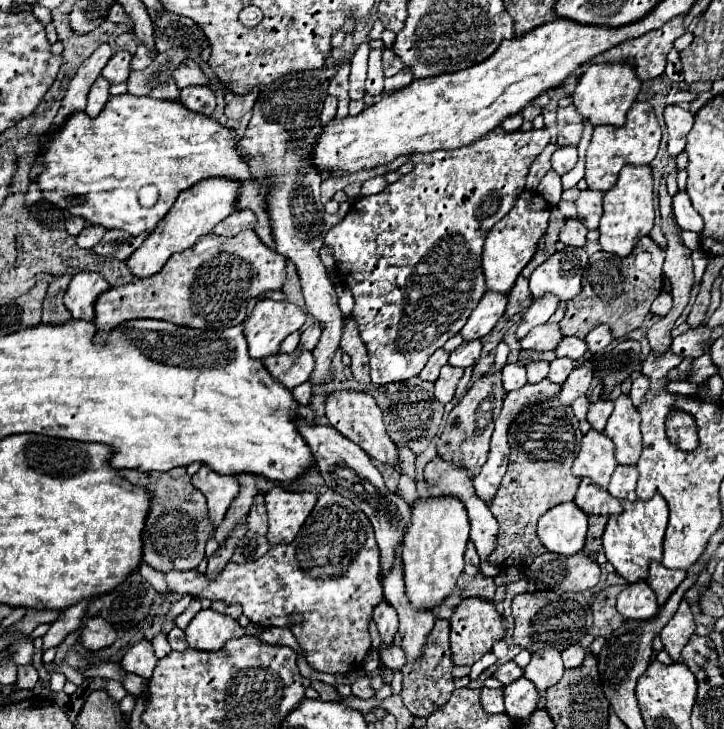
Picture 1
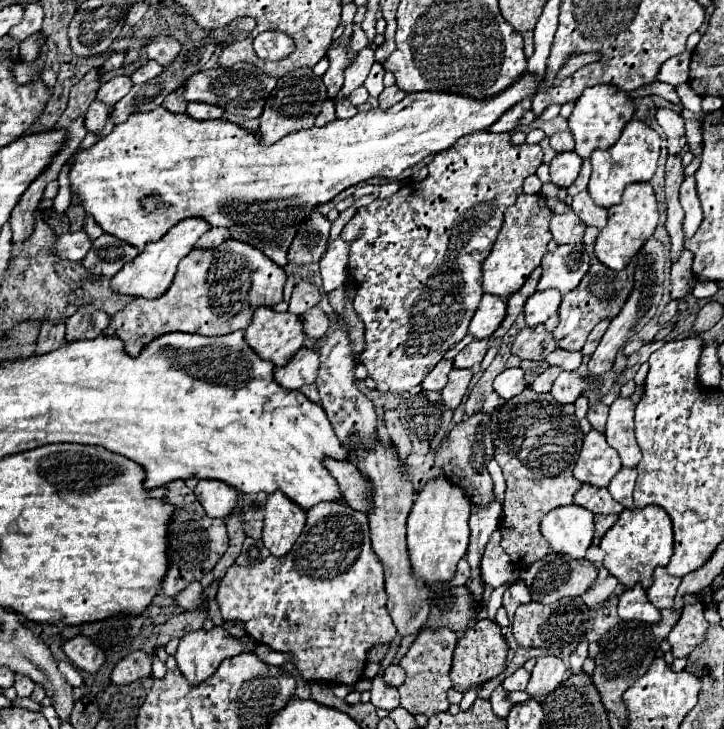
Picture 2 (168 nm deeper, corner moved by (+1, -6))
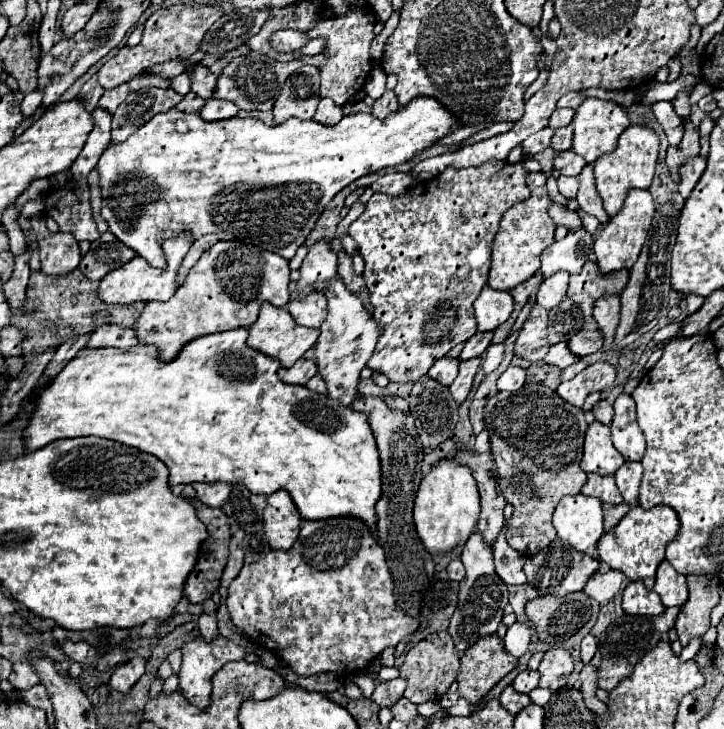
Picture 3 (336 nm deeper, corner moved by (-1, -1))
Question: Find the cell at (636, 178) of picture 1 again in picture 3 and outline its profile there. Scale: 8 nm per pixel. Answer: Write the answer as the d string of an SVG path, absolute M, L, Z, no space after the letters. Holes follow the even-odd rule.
M630 189L626 193L622 209L608 221L608 225L600 231L600 235L594 241L594 255L598 259L598 267L602 273L618 271L618 269L630 269L632 263L638 259L640 249L646 241L652 217L654 217L654 199L648 189Z

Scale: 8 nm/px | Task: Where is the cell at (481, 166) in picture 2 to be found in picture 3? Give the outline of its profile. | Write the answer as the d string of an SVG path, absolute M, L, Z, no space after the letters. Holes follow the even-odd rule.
M494 159L478 167L446 167L446 171L430 181L416 181L396 199L384 193L374 193L368 199L364 213L350 225L350 237L358 243L358 253L366 263L362 277L374 307L372 317L378 327L382 327L378 345L368 361L372 371L386 375L392 383L416 381L454 345L468 341L476 333L472 303L486 285L490 249L502 215L514 203L530 197L526 177L528 171L524 169L524 161L508 163L506 159Z

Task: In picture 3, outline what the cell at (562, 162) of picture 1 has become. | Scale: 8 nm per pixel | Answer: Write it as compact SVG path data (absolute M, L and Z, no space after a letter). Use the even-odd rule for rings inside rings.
M572 149L570 151L564 151L564 153L558 153L556 159L554 159L554 169L560 175L566 175L566 177L578 175L584 165L586 165L586 161L578 153L574 153Z

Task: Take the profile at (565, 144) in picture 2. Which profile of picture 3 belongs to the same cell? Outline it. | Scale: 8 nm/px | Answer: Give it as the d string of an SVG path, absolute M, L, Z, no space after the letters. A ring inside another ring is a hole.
M560 127L556 129L552 137L552 149L556 151L568 151L572 147L572 127Z

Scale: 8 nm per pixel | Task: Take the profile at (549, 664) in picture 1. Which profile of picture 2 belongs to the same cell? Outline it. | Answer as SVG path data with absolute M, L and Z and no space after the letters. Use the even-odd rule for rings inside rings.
M540 656L534 670L532 670L532 678L528 682L526 692L534 698L534 700L544 700L546 694L550 694L562 680L566 674L566 666L560 658L556 656Z

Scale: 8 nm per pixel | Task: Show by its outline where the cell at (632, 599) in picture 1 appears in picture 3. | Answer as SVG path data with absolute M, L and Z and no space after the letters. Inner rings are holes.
M632 581L622 593L622 609L630 615L660 615L664 605L658 593L648 591L642 581Z

